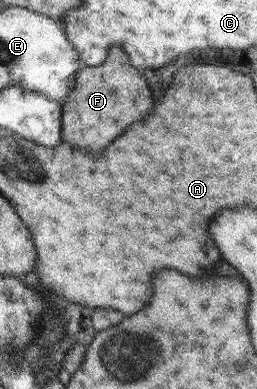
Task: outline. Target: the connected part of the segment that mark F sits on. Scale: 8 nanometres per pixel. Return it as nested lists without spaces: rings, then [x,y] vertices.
[[[119,47],[109,49],[107,59],[97,67],[83,67],[75,75],[75,89],[61,104],[61,136],[87,155],[101,155],[113,139],[133,123],[149,117],[155,109],[154,93],[142,70],[133,67],[129,54]]]

